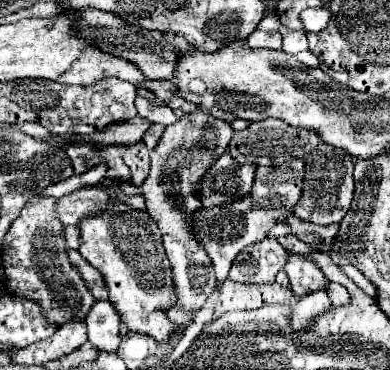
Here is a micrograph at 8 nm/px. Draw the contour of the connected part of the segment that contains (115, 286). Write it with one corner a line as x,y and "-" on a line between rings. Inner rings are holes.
112,200
106,210
84,216
78,222
78,230
78,252
104,276
110,300
120,312
120,320
132,332
148,334
158,342
168,340
170,334
178,332
164,314
166,306
172,302
172,276
170,262
162,246
162,232
154,218
146,210
136,210

